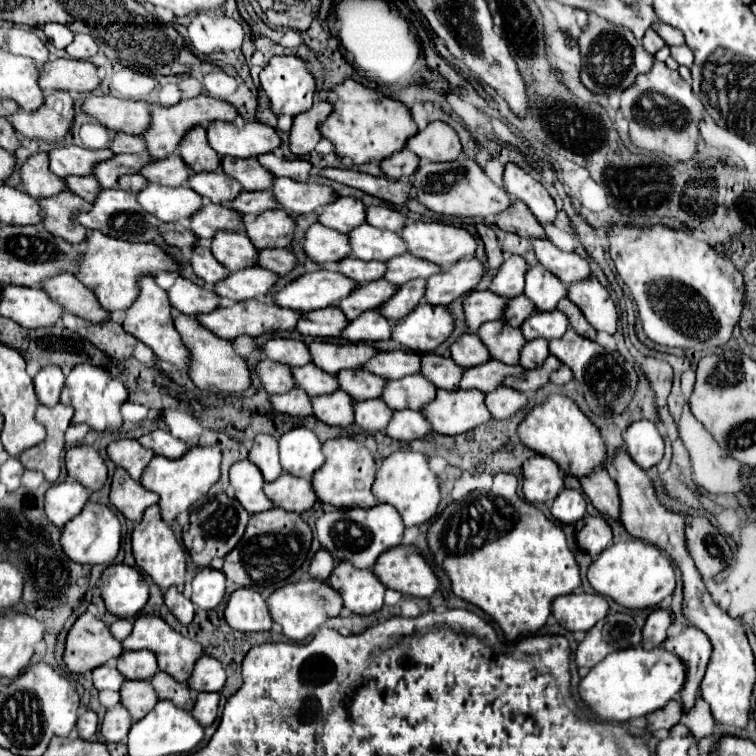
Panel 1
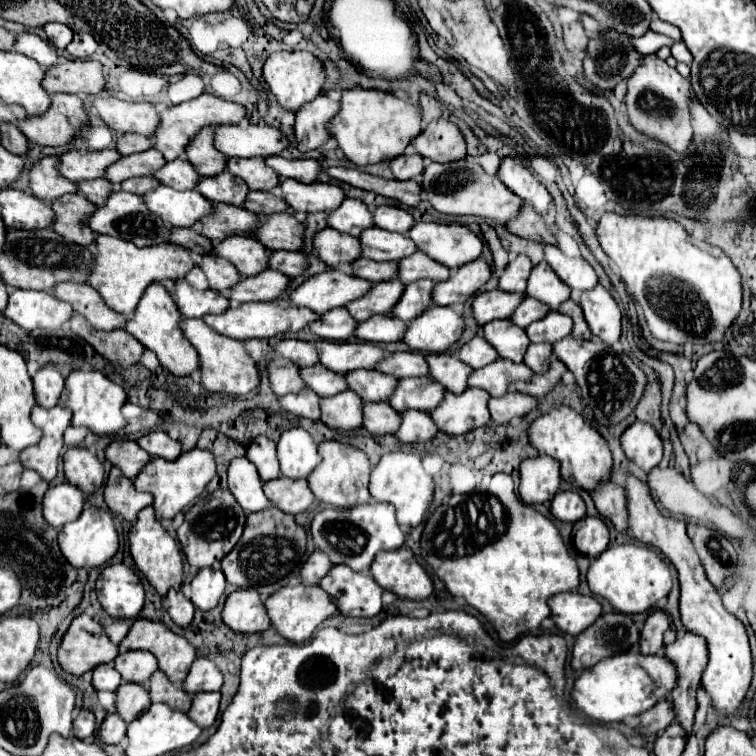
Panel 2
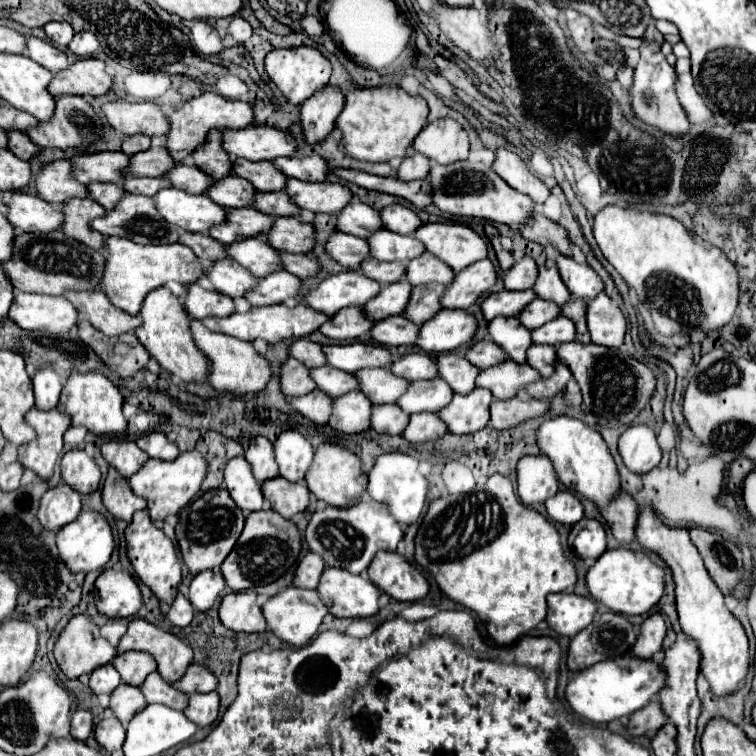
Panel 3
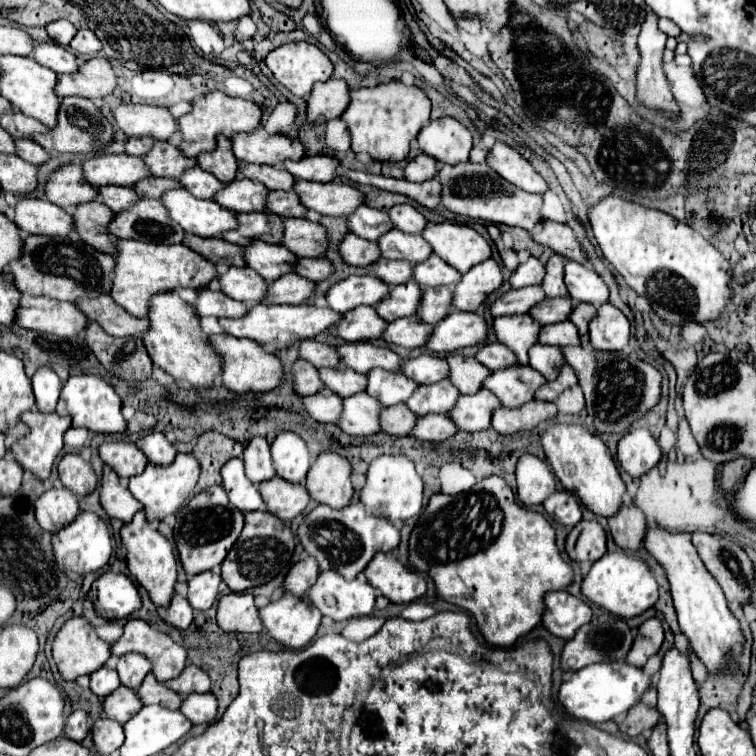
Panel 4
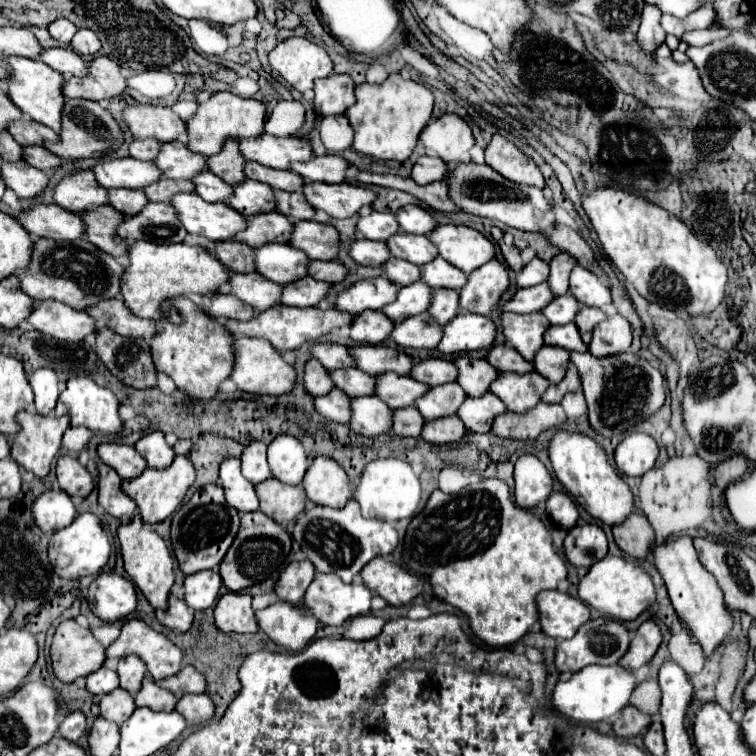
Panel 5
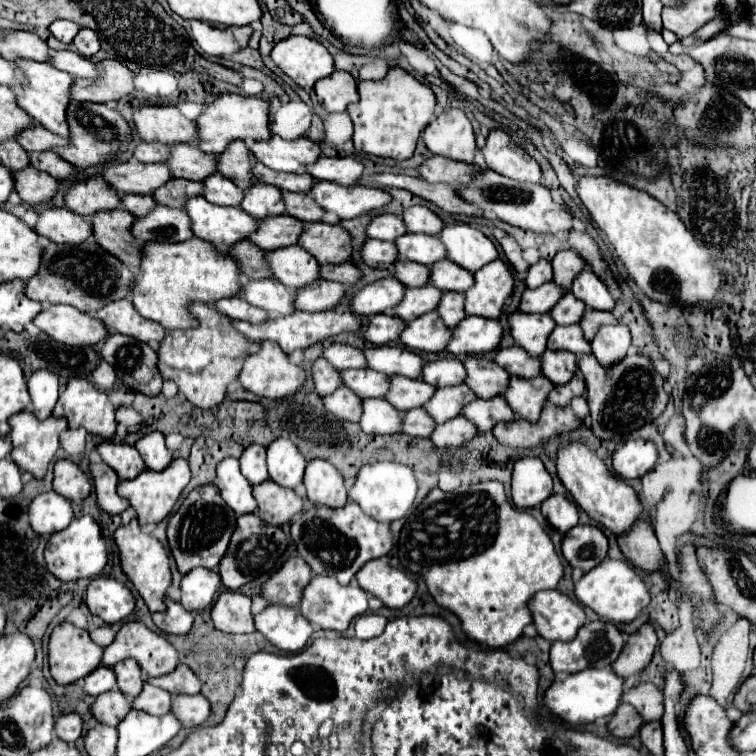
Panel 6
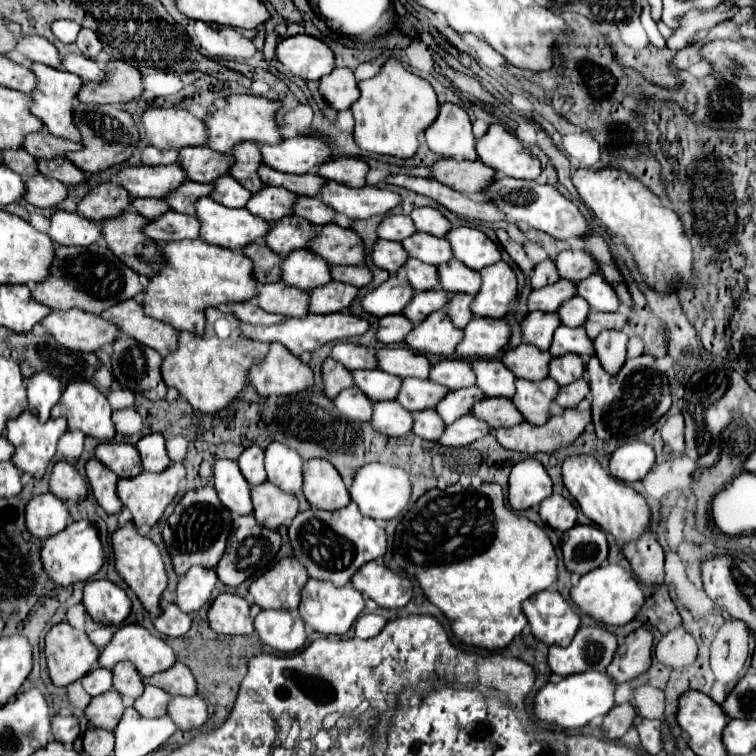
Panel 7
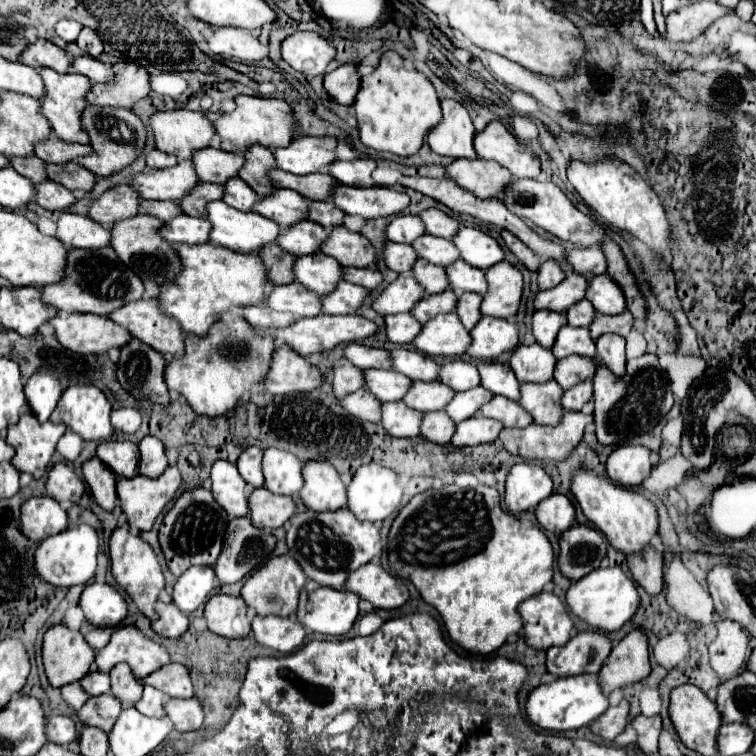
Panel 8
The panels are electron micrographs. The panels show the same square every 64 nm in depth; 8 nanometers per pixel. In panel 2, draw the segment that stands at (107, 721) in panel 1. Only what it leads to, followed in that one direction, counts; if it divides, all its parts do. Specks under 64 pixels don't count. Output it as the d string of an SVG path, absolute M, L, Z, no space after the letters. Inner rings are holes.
M116 712L108 714L104 718L104 722L100 724L98 738L104 744L120 744L126 738L126 722L120 720L120 716Z

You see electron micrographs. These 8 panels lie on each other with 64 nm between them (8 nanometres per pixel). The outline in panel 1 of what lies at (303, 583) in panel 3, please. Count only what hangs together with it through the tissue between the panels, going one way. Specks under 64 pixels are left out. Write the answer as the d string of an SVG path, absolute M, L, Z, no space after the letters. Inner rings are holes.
M318 550L314 554L314 558L312 558L312 562L310 562L308 572L310 572L310 576L314 580L326 580L330 576L330 572L332 572L334 566L336 566L336 560L332 560L332 556L328 556L328 552Z

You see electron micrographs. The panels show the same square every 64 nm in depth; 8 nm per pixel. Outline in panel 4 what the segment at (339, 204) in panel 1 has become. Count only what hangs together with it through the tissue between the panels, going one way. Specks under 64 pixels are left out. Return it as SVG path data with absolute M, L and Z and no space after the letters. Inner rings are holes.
M362 204L350 218L348 218L348 228L360 238L366 240L378 240L384 236L388 230L392 230L392 222L386 212L380 212L376 208L370 208Z

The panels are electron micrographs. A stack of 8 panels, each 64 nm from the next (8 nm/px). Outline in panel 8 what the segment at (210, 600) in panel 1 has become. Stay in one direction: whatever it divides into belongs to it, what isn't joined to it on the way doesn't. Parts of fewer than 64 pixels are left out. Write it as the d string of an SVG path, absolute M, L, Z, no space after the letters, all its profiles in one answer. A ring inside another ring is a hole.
M188 568L174 584L174 604L178 606L178 610L182 610L184 614L192 614L196 608L200 608L212 588L214 588L214 580L216 580L216 574L212 568Z

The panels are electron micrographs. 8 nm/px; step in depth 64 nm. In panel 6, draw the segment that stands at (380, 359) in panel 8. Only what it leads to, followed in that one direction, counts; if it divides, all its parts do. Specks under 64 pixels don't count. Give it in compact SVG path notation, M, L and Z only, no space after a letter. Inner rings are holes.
M330 344L324 348L322 354L336 370L348 370L348 368L366 368L366 356L362 348L354 348L348 344Z

